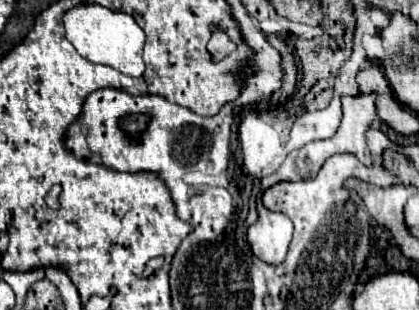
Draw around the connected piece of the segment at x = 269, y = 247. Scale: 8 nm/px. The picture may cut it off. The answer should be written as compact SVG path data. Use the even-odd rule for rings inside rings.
M258 202L258 222L248 228L248 244L254 256L268 264L282 264L292 240L294 226L282 212L272 212Z

